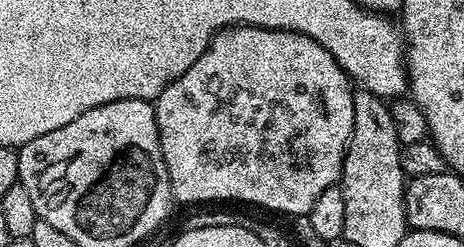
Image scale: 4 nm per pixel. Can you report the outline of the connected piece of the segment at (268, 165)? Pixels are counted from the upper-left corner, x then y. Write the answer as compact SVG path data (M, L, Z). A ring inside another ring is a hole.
M235 24L213 33L207 50L155 101L157 133L174 201L246 200L273 212L304 217L323 190L340 181L353 133L355 88L319 42L301 32Z

